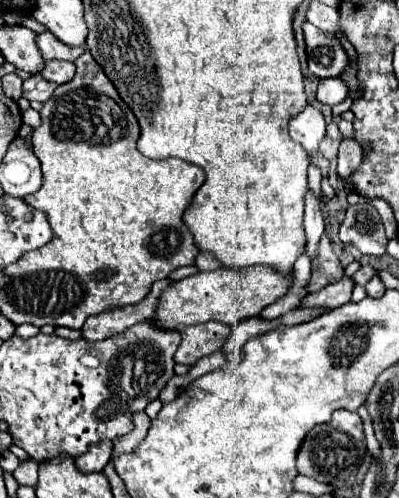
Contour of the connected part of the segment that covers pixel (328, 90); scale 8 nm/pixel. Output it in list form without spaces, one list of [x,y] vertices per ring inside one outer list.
[[[330,78],[330,80],[320,80],[318,84],[318,102],[336,106],[348,98],[348,88],[340,78]]]

